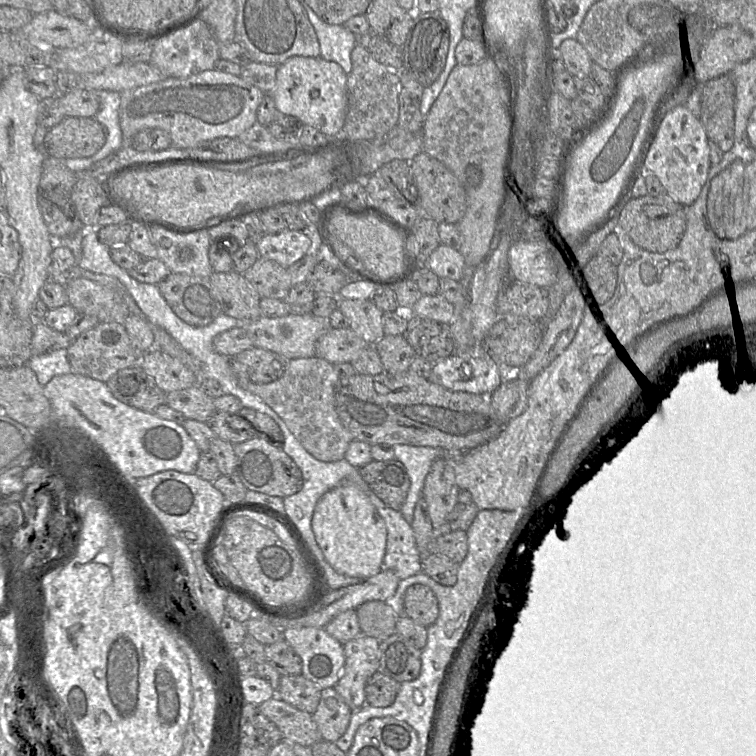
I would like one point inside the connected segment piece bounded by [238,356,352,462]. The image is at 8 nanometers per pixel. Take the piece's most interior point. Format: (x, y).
(303, 397)

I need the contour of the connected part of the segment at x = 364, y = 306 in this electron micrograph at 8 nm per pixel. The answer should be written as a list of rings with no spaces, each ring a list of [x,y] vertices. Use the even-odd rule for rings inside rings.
[[[337,297],[337,308],[346,317],[348,327],[368,345],[375,345],[384,337],[383,311],[372,301]]]

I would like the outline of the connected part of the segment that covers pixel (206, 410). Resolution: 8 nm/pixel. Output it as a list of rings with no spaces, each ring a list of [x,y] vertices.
[[[195,385],[166,394],[165,404],[180,412],[185,419],[208,422],[216,413],[214,399]]]

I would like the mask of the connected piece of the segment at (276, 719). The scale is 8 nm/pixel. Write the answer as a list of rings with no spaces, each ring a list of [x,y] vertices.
[[[277,696],[260,704],[260,710],[281,731],[284,740],[292,744],[312,747],[322,740],[312,714],[290,705]]]

